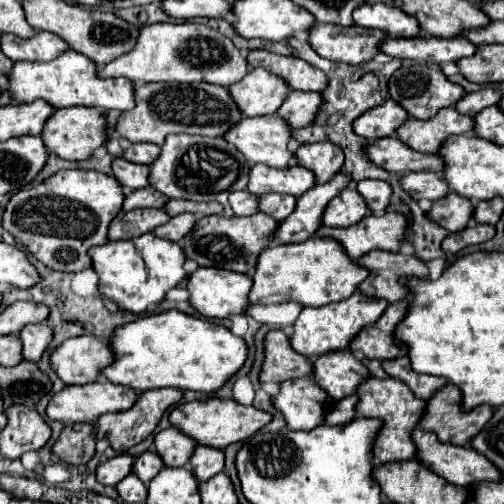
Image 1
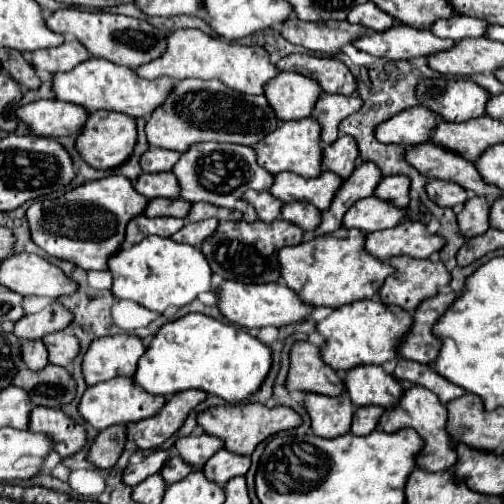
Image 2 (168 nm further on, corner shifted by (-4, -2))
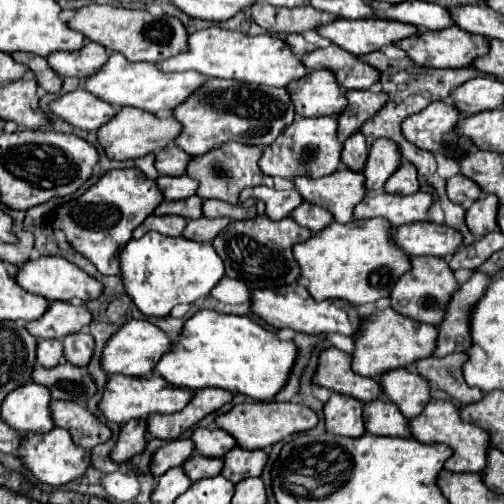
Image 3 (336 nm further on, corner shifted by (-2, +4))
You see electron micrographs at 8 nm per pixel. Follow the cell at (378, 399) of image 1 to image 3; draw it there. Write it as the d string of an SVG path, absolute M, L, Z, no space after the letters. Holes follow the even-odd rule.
M430 400L422 414L408 420L410 436L418 438L418 442L442 442L452 448L454 456L446 460L444 468L450 472L482 472L486 464L486 448L488 448L488 436L482 428L464 422L458 416L458 408L450 400Z

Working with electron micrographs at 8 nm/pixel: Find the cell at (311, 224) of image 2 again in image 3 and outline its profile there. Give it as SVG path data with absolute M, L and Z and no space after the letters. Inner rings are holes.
M302 202L298 208L294 208L294 214L290 214L292 220L296 220L300 226L312 230L312 232L320 232L322 228L326 228L332 222L332 214L320 206L312 206L308 202Z

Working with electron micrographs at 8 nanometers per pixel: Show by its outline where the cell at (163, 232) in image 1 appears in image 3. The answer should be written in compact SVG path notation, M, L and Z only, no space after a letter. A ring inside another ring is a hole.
M196 218L196 220L188 220L182 238L190 238L190 240L198 240L198 242L210 242L226 224L230 222L230 218Z

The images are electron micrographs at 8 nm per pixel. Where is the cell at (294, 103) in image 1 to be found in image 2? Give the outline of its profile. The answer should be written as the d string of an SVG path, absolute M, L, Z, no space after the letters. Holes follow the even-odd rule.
M332 94L320 96L320 100L314 106L312 116L322 126L322 140L326 146L336 142L340 122L344 118L348 118L350 114L358 112L362 108L362 104L364 102L360 96L332 96Z

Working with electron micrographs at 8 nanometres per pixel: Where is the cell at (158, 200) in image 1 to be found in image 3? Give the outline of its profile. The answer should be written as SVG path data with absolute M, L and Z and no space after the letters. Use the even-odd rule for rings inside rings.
M190 196L186 200L164 200L154 212L158 216L178 214L184 218L200 218L202 216L202 200L198 196Z

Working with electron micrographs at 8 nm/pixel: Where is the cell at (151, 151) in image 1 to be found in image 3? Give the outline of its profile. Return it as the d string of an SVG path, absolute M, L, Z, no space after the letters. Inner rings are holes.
M166 146L156 154L156 170L166 176L182 176L188 166L188 154L182 152L178 146Z

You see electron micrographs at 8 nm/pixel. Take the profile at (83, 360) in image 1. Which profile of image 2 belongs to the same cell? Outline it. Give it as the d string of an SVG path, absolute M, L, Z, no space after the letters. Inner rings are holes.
M114 334L92 342L84 354L84 380L88 386L116 376L134 376L146 344L136 334Z

